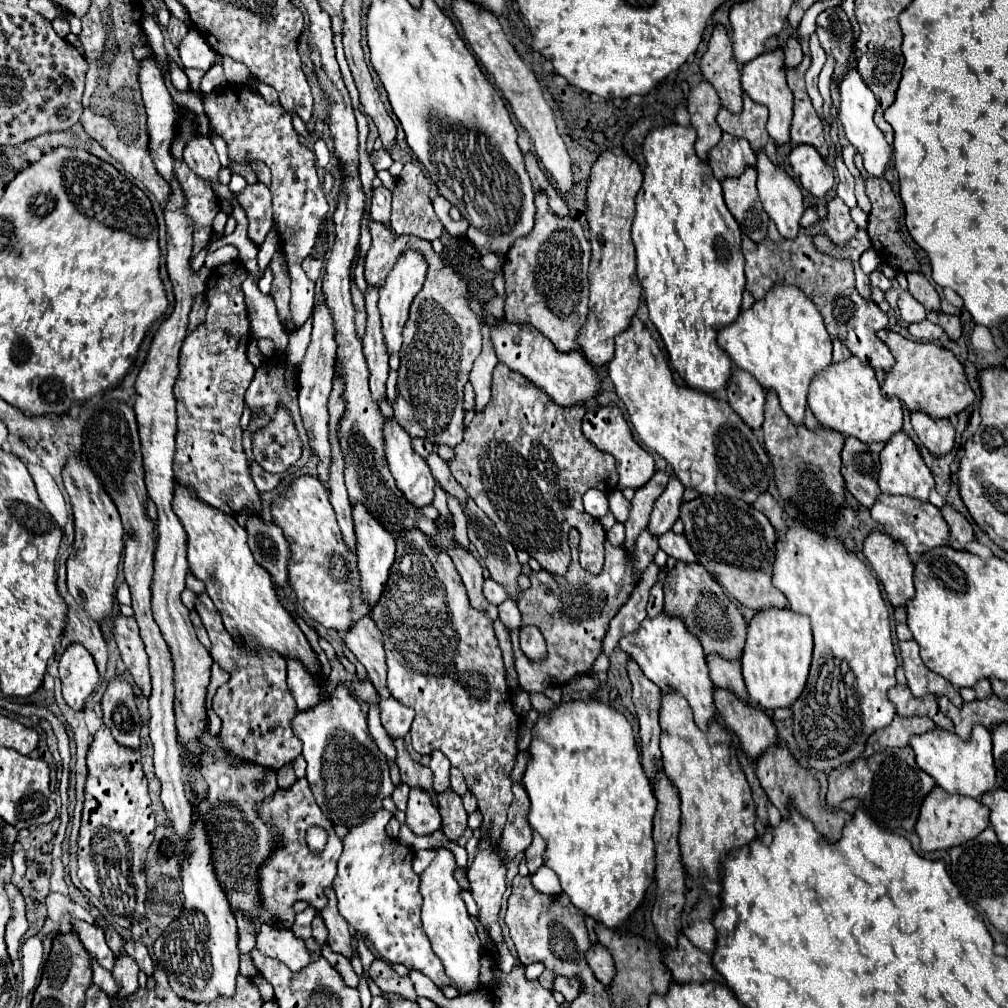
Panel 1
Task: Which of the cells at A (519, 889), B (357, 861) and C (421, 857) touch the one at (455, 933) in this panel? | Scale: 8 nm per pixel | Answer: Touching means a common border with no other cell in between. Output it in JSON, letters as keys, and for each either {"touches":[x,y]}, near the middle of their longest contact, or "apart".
{"A":"apart","B":{"touches":[428,937]},"C":{"touches":[429,862]}}

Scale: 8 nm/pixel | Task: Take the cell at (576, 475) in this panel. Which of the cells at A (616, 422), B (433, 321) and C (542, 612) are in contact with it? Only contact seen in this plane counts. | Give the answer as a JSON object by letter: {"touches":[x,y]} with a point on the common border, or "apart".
{"A":{"touches":[600,449]},"B":{"touches":[462,438]},"C":{"touches":[602,567]}}

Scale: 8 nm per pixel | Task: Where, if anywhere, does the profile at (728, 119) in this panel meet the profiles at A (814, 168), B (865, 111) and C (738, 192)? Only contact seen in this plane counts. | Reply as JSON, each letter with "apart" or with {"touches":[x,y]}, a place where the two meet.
{"A":"apart","B":"apart","C":"apart"}

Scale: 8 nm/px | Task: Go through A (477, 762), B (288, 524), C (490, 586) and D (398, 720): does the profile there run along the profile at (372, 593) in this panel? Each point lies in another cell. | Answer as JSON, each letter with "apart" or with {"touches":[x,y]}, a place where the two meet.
{"A":{"touches":[388,575]},"B":{"touches":[358,584]},"C":"apart","D":"apart"}

